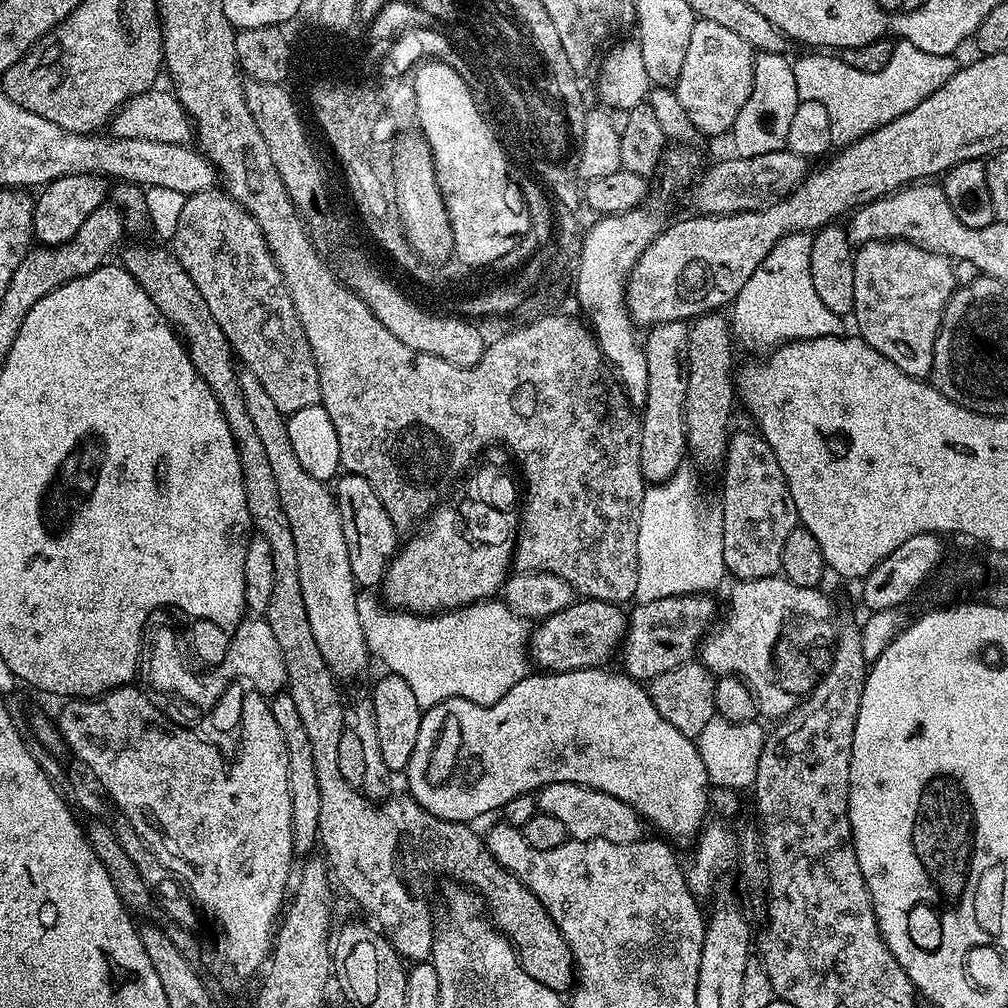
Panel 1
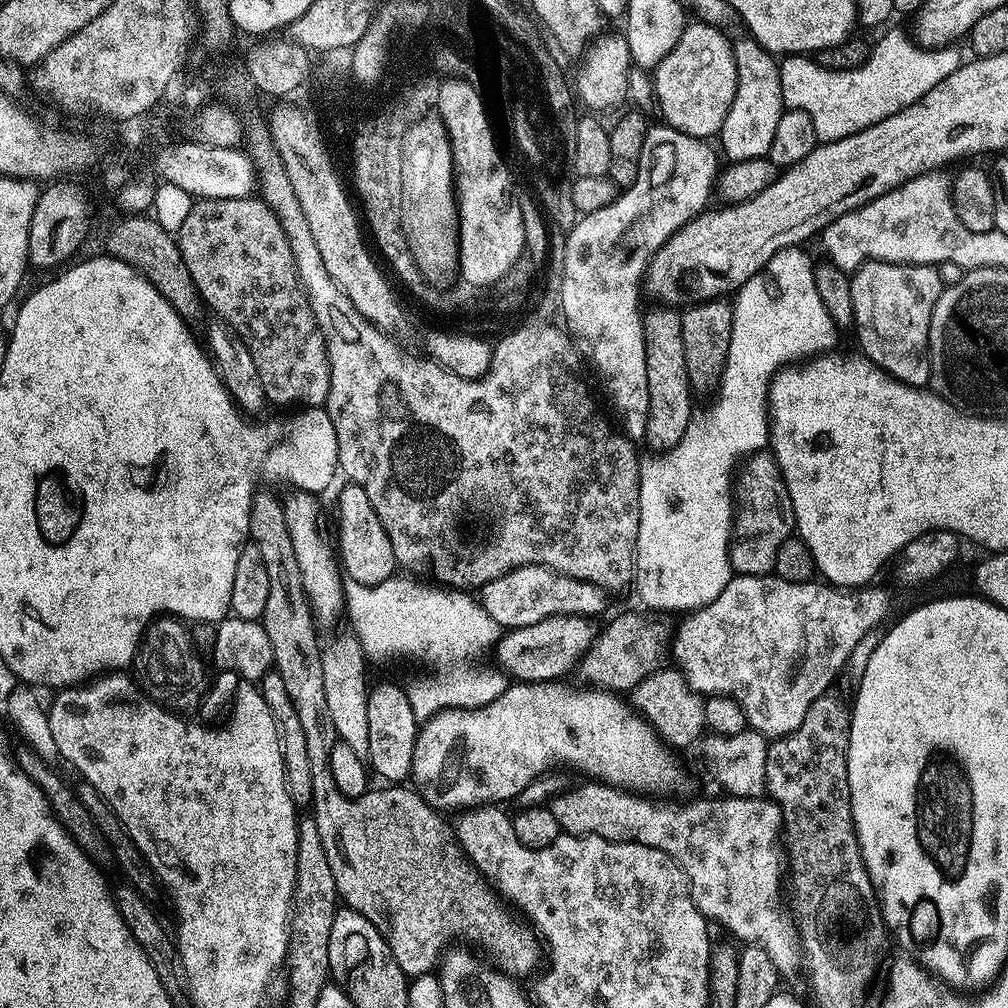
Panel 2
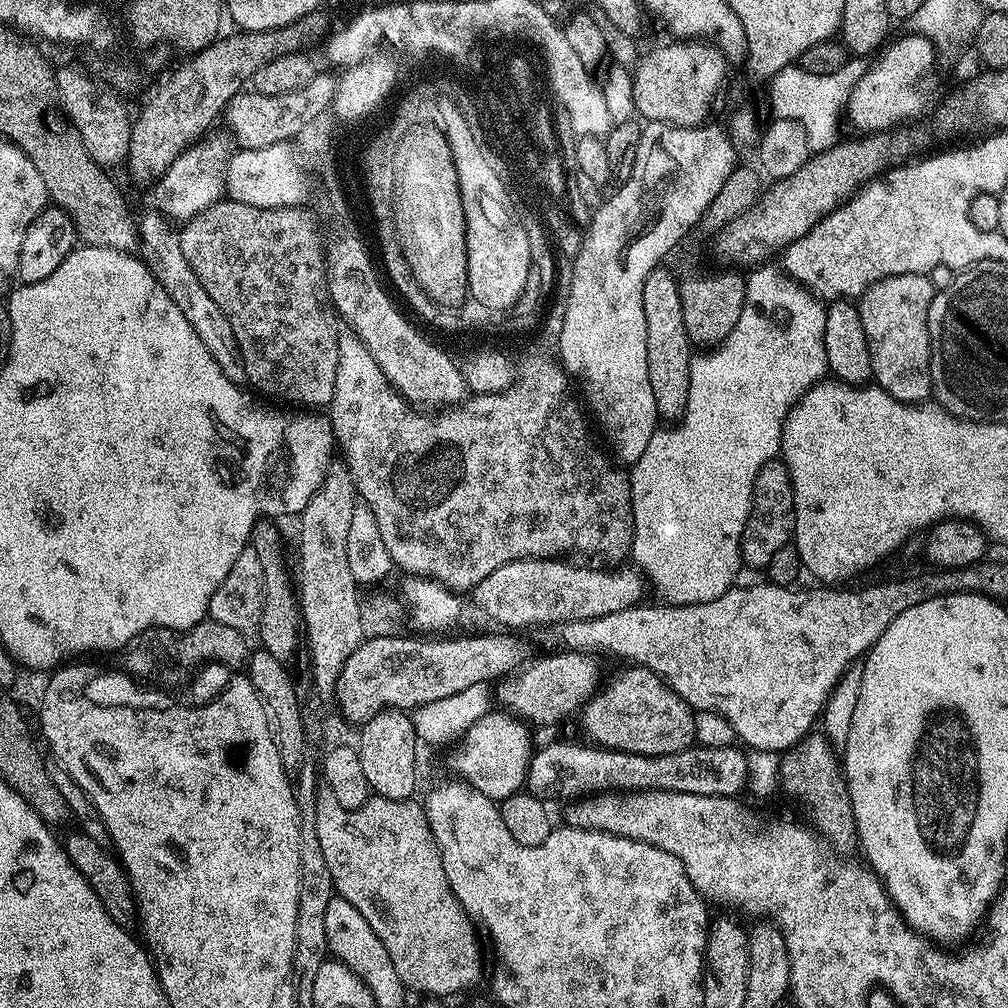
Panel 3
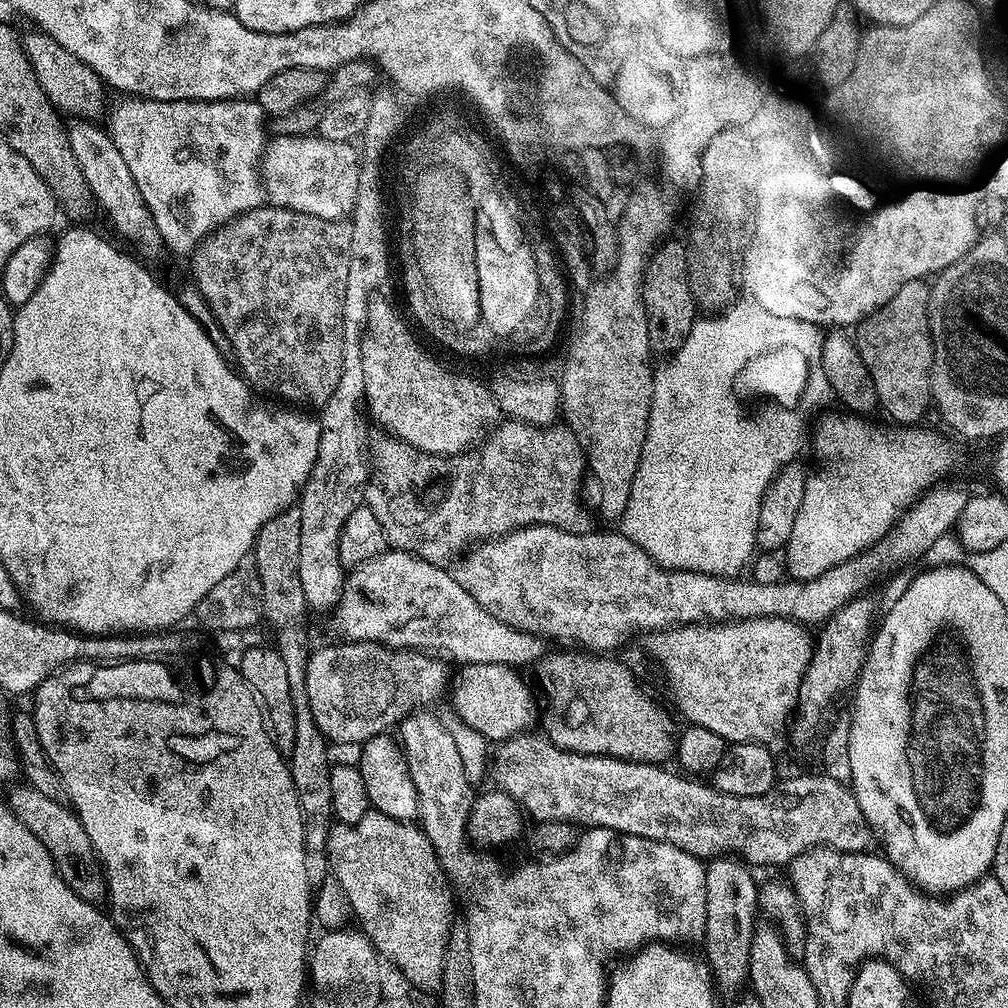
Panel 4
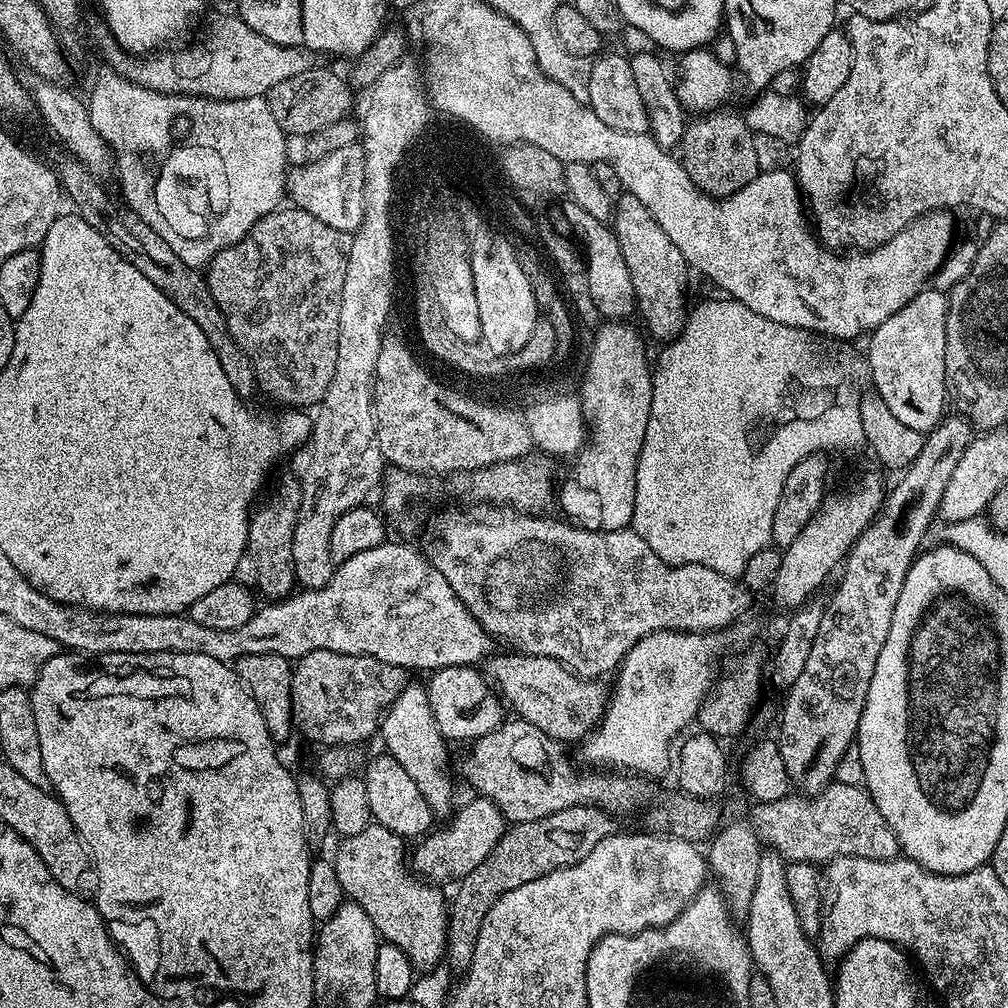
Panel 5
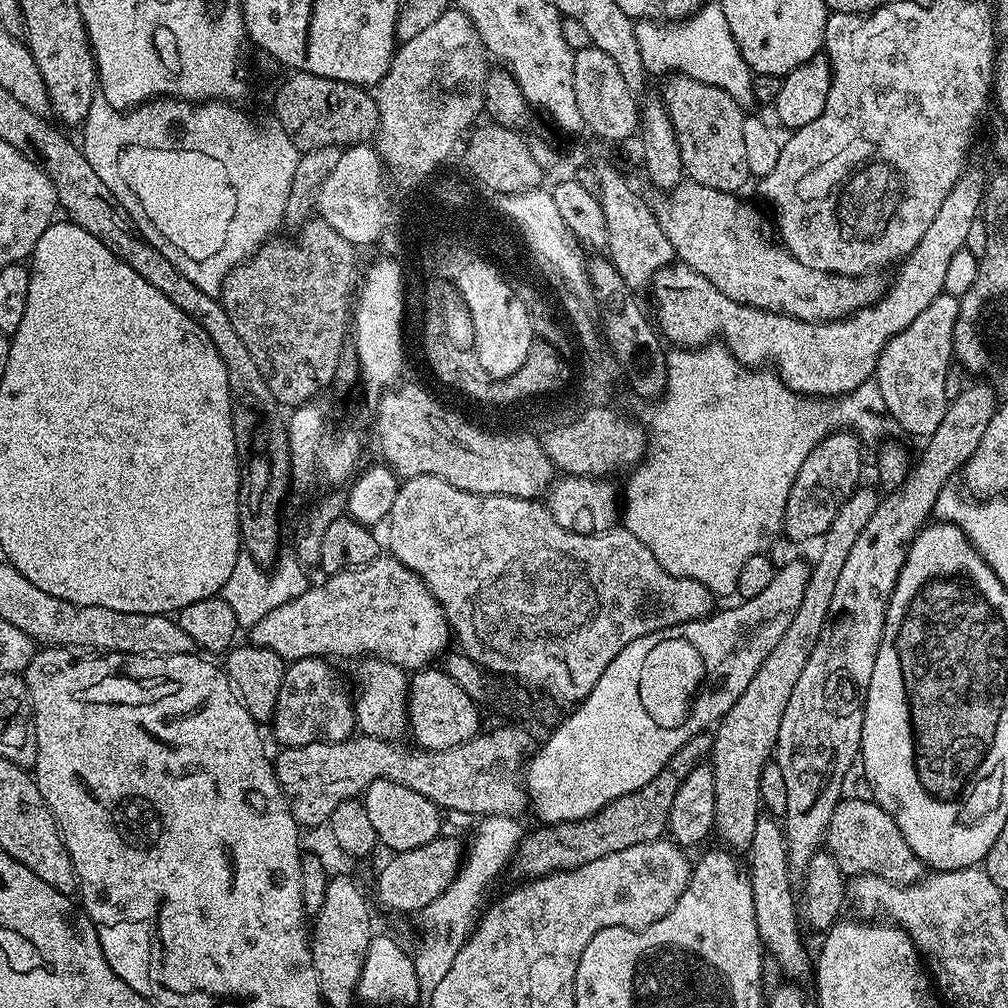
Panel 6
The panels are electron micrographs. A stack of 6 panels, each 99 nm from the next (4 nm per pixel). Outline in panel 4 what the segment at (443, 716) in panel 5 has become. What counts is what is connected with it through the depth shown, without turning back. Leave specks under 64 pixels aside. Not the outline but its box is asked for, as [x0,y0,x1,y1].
[451,664,538,742]

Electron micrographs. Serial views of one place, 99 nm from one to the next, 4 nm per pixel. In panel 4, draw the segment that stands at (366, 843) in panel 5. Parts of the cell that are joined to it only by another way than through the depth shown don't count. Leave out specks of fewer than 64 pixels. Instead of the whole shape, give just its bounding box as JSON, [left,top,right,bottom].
[328,810,454,993]

